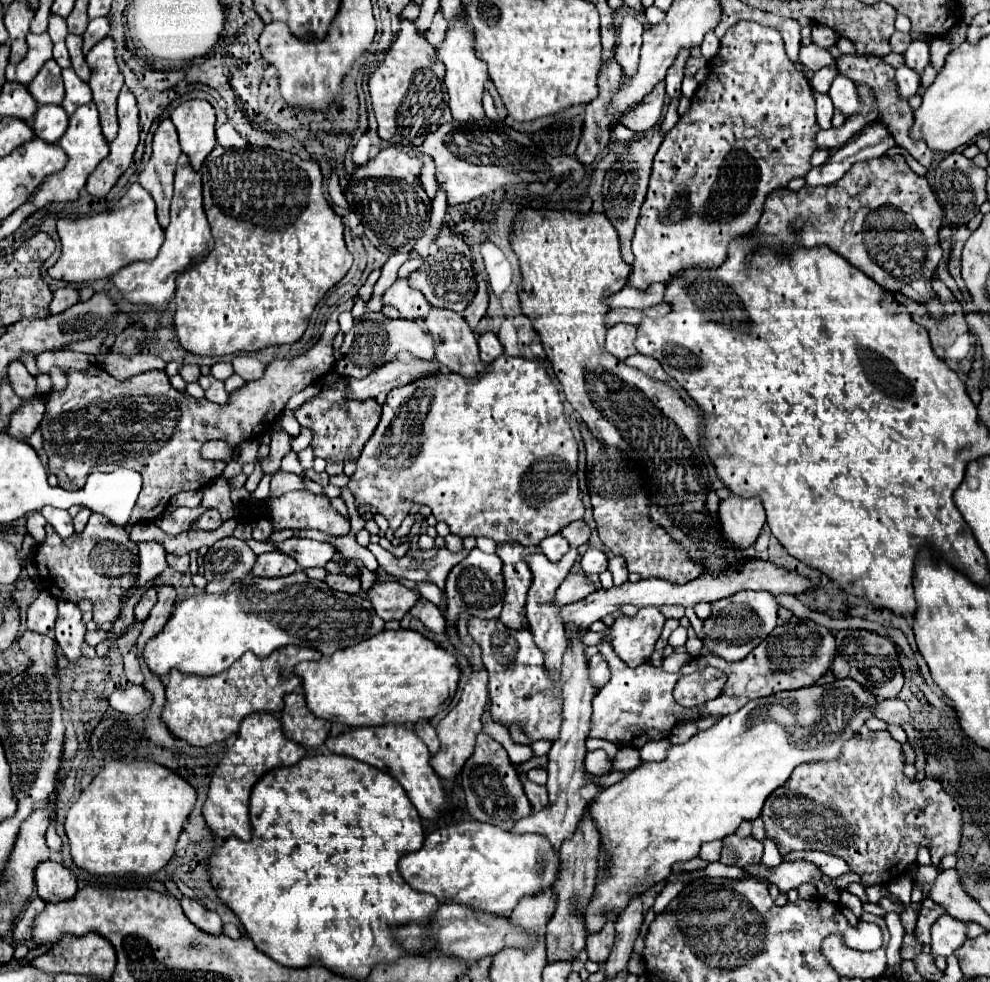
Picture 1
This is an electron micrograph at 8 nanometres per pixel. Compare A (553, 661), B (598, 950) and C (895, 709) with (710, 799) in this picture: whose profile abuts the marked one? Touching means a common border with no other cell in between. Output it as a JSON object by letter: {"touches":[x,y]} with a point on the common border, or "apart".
{"A":"apart","B":{"touches":[602,928]},"C":{"touches":[870,708]}}

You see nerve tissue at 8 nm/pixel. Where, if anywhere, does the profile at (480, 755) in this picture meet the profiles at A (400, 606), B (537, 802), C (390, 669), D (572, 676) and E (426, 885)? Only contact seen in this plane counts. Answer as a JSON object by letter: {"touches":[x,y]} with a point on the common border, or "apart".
{"A":"apart","B":{"touches":[525,794]},"C":"apart","D":{"touches":[519,819]},"E":{"touches":[491,824]}}

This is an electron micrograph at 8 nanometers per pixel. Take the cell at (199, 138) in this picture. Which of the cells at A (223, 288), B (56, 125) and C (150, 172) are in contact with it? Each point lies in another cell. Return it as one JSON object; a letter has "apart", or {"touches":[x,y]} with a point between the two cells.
{"A":{"touches":[207,157]},"B":"apart","C":{"touches":[177,134]}}

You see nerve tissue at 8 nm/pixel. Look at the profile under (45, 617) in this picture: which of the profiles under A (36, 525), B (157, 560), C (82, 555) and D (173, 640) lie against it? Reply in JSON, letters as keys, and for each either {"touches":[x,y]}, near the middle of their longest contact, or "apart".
{"A":"apart","B":"apart","C":{"touches":[49,593]},"D":"apart"}

